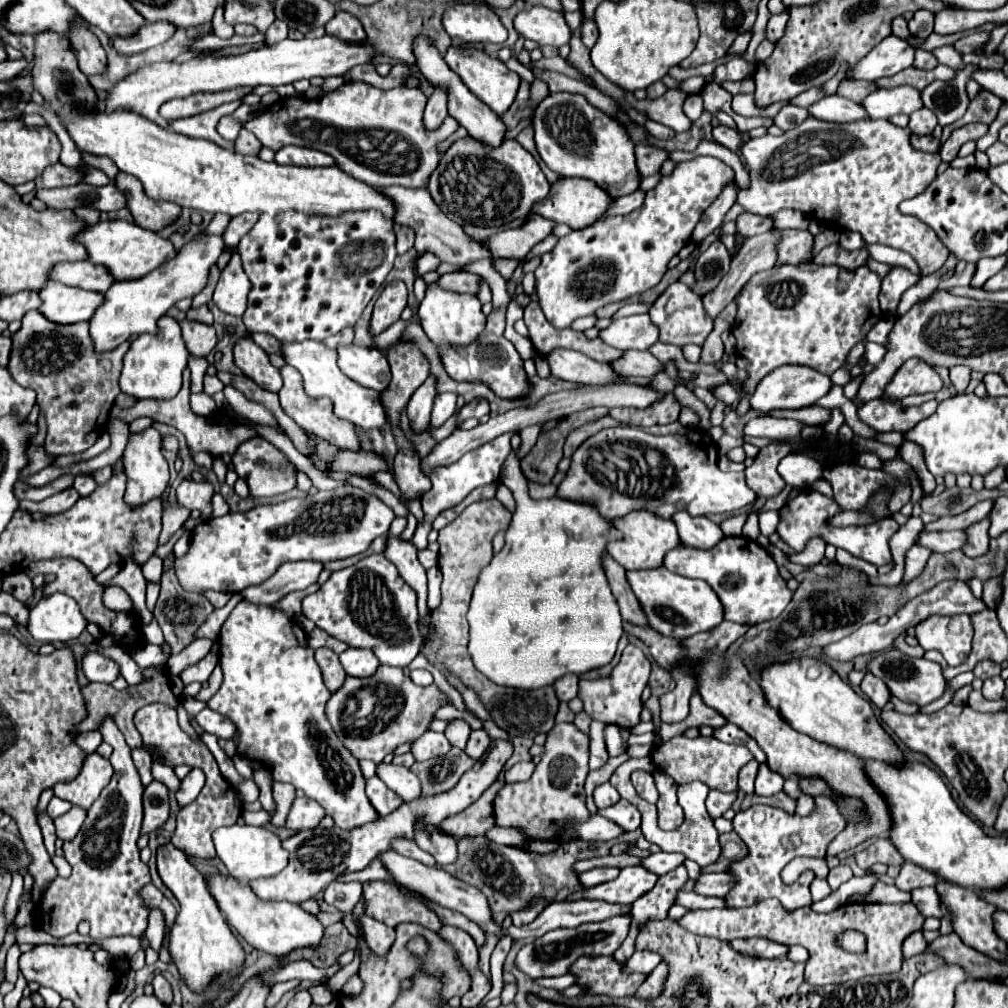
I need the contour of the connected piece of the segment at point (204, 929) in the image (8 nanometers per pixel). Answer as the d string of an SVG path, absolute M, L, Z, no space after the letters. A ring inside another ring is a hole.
M171 843L159 847L157 869L159 869L159 877L163 879L167 889L177 897L181 905L177 919L169 931L171 961L177 967L177 973L183 979L183 983L195 995L201 995L221 973L243 967L245 963L243 947L237 935L229 929L215 899L209 895L205 877L187 861L187 855L181 849L173 847Z

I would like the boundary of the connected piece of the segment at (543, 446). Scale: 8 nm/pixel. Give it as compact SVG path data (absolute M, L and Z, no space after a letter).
M591 407L589 411L581 411L577 415L565 417L553 431L541 433L535 447L521 459L521 471L529 483L551 483L557 473L557 465L563 457L563 443L571 431L577 427L597 421L609 415L609 407Z

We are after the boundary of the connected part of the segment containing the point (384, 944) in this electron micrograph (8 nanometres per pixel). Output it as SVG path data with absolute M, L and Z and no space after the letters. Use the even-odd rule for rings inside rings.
M361 917L361 925L363 925L363 933L367 939L367 945L379 953L385 955L385 951L389 951L393 939L395 939L395 929L385 927L385 923L379 923L373 917Z

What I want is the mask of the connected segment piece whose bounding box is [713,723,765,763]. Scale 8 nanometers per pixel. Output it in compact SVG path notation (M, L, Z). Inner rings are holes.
M727 723L727 725L719 727L719 729L715 729L713 731L713 737L719 739L719 741L723 741L723 743L739 743L741 741L741 745L745 745L753 753L755 761L759 761L759 763L765 761L765 753L759 749L759 745L745 731L741 731L737 725Z

